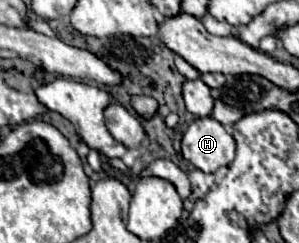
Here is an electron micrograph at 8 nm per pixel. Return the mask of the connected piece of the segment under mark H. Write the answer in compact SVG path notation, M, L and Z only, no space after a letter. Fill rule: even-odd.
M197 118L181 140L185 160L201 172L217 172L235 158L235 140L215 118Z

